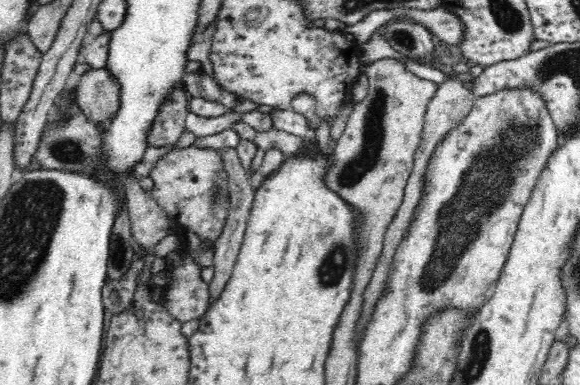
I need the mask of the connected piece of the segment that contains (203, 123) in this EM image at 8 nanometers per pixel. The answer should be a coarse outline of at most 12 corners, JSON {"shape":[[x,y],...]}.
{"shape":[[245,99],[224,115],[204,118],[190,112],[185,128],[198,137],[230,129],[258,108]]}

